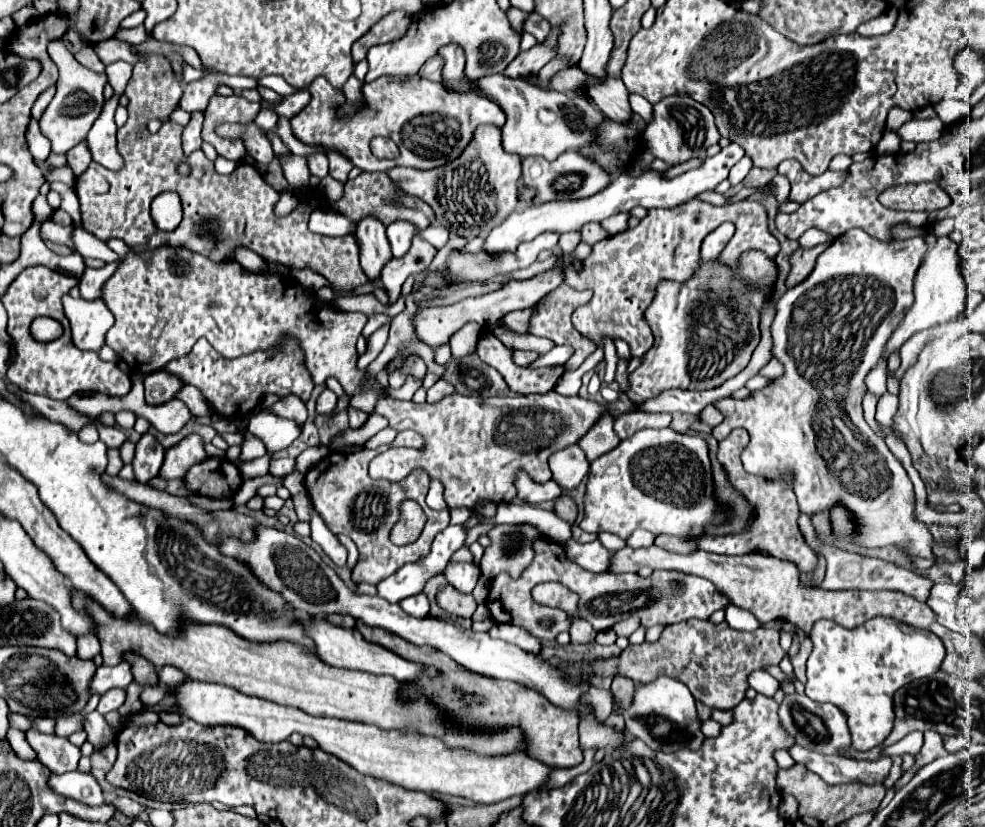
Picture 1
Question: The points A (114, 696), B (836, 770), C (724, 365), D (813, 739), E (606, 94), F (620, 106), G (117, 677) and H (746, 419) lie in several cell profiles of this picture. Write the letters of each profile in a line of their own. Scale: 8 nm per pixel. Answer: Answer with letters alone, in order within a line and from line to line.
A
B
C
D
E F
G
H

